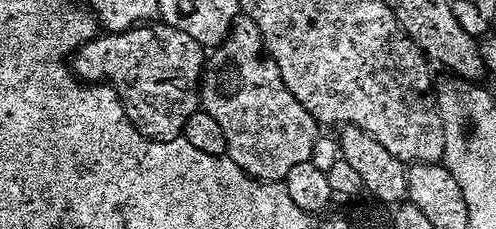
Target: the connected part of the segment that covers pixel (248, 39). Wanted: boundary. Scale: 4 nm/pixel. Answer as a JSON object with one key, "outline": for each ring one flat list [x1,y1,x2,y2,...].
{"outline":[[250,32,237,36,233,37,234,49,214,89,207,96,205,93,204,108,226,130,229,159,236,161,256,180,282,182,292,166,300,166,311,159,320,135,320,125,288,88,277,62,264,51,259,37,257,40]]}

